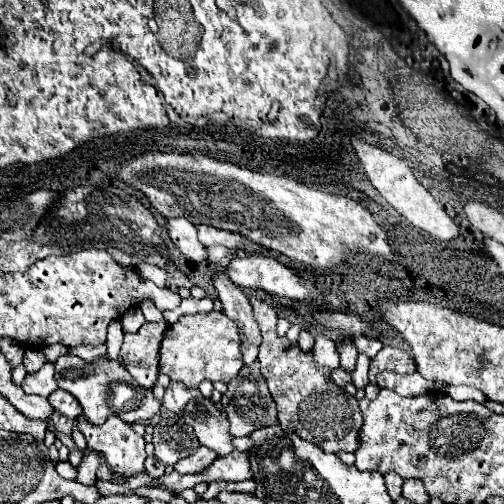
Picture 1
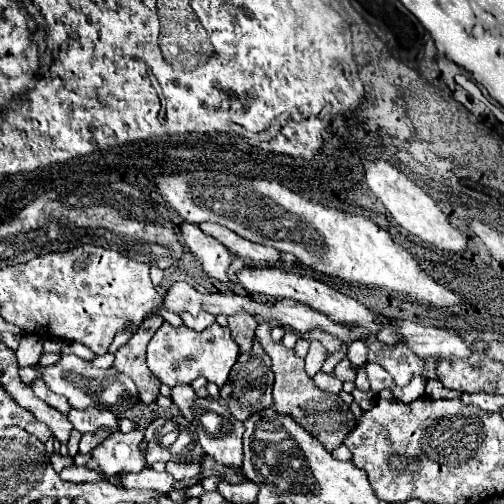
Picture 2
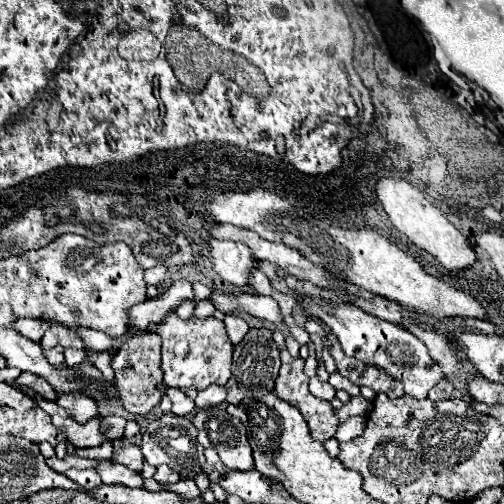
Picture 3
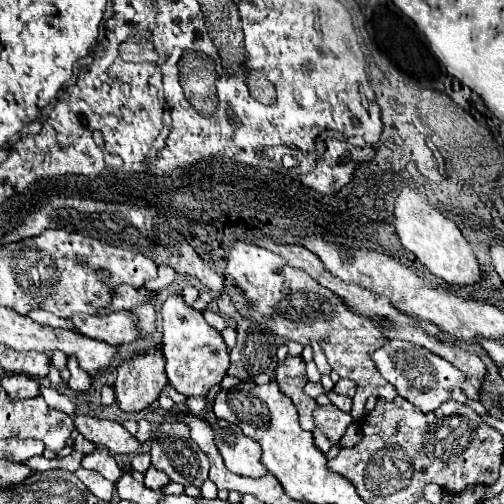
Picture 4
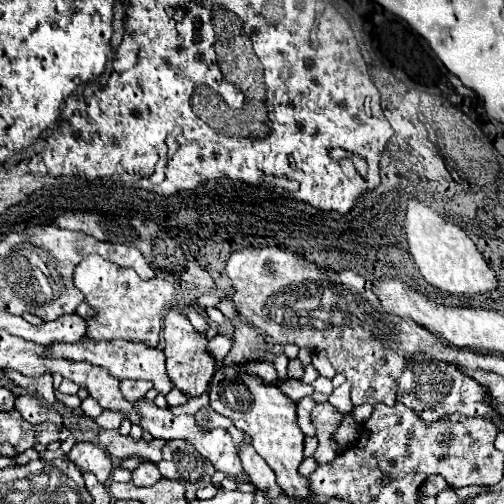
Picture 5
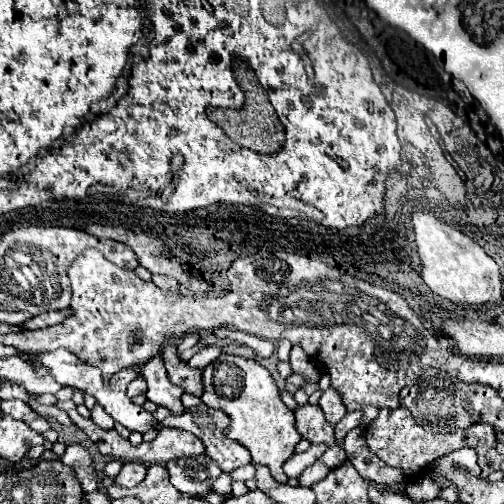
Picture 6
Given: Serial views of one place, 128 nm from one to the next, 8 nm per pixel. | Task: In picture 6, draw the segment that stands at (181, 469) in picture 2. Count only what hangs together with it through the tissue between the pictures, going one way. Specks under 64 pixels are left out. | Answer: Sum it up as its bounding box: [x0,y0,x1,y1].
[116,462,146,488]

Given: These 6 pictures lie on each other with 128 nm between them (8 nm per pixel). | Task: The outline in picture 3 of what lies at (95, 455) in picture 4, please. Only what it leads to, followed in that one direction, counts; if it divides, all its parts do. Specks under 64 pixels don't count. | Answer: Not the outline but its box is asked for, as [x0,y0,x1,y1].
[96,460,144,488]

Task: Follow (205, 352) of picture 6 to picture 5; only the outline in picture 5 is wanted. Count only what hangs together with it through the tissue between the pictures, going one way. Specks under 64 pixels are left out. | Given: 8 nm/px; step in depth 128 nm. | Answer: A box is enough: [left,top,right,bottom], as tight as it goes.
[208,334,232,362]

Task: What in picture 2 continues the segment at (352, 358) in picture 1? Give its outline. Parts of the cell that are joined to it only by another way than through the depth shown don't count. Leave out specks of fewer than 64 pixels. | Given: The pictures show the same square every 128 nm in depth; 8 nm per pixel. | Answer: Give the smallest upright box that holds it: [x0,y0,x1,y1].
[334,358,356,382]

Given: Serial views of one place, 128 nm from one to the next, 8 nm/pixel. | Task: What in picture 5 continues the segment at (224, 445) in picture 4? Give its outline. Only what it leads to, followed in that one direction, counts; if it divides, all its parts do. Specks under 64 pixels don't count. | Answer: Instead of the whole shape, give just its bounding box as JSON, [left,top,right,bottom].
[228,426,280,496]

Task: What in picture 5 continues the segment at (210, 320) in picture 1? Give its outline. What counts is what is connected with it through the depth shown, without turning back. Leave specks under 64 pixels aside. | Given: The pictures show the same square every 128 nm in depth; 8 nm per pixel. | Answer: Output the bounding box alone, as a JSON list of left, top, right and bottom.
[164,308,216,398]

